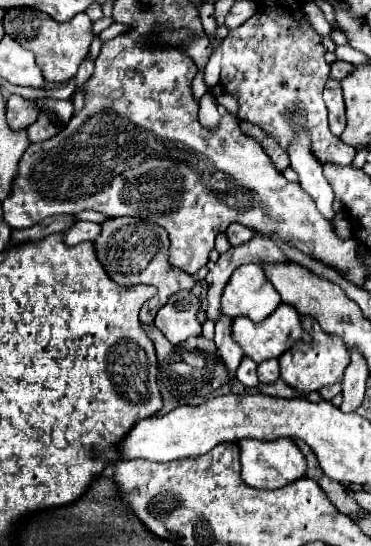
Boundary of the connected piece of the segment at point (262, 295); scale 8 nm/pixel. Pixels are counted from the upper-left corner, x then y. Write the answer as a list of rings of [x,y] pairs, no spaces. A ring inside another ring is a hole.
[[[244,265],[244,267],[238,267],[234,271],[232,279],[228,281],[224,293],[222,293],[222,313],[224,315],[232,315],[232,317],[246,315],[252,321],[264,321],[266,317],[270,317],[274,313],[274,309],[280,303],[282,303],[282,299],[280,299],[278,291],[268,281],[268,277],[264,275],[264,269],[260,265]]]

